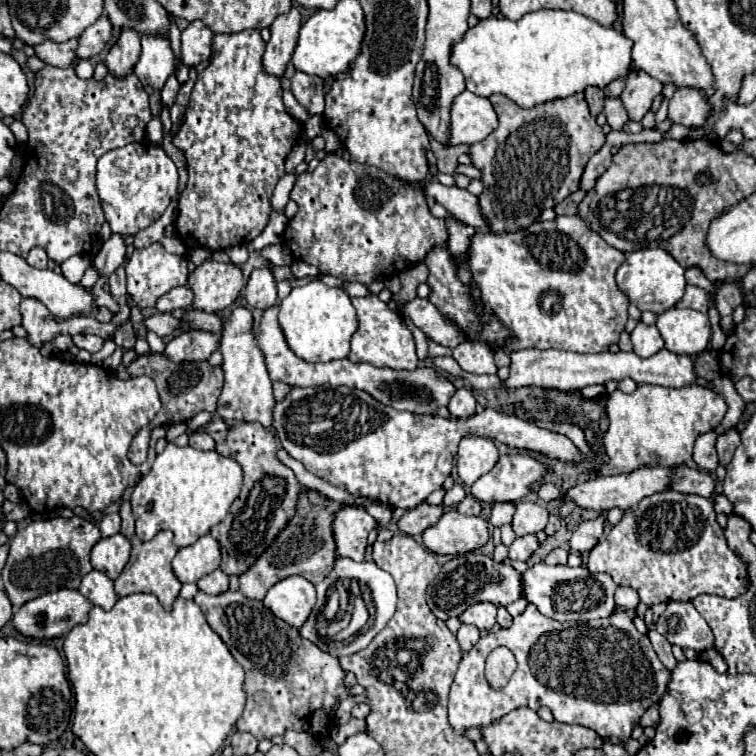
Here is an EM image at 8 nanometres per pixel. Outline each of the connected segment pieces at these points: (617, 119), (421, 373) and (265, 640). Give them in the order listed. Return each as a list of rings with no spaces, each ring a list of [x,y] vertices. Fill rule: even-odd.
[[[605,98],[603,114],[607,116],[607,124],[609,124],[613,130],[623,130],[625,122],[629,120],[629,114],[627,114],[621,98]]]
[[[278,305],[267,308],[259,326],[257,326],[257,332],[255,332],[257,340],[259,340],[259,346],[263,348],[271,380],[281,380],[289,386],[301,386],[301,388],[303,386],[323,386],[323,384],[359,388],[359,390],[371,394],[377,402],[393,406],[395,410],[413,412],[413,414],[429,414],[429,416],[435,416],[439,406],[447,406],[451,396],[457,390],[449,378],[441,376],[435,368],[429,368],[429,366],[415,368],[415,370],[407,372],[407,370],[393,370],[393,368],[377,368],[377,366],[371,366],[367,362],[353,364],[347,358],[331,360],[331,362],[325,362],[325,364],[321,364],[321,362],[319,364],[309,364],[309,362],[297,358],[291,352],[291,348],[287,346],[283,330],[279,328],[279,322],[277,322],[277,312],[279,312]],[[409,388],[421,388],[421,390],[415,392],[415,390],[409,390]]]
[[[199,592],[195,602],[245,670],[243,690],[247,704],[241,718],[235,722],[239,732],[251,732],[257,740],[283,736],[287,730],[307,732],[319,738],[329,728],[331,710],[345,698],[351,698],[351,688],[345,686],[345,670],[339,660],[319,650],[313,642],[299,636],[299,630],[273,616],[259,600],[249,600],[241,592],[223,592],[209,596]]]

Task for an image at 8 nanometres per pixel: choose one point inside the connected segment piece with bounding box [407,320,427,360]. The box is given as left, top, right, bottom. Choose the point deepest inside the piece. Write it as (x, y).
(421, 341)

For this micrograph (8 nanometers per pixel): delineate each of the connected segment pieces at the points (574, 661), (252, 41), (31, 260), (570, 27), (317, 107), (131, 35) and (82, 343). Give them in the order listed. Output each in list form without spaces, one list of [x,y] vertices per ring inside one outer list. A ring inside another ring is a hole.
[[[529,604],[523,614],[513,618],[513,624],[509,628],[499,628],[497,632],[481,636],[481,640],[463,656],[449,690],[449,726],[455,734],[463,734],[467,728],[473,726],[489,726],[491,722],[499,720],[501,716],[519,706],[529,706],[533,710],[537,710],[539,706],[547,706],[559,722],[583,724],[599,732],[599,736],[603,738],[625,742],[629,740],[633,726],[639,722],[643,712],[653,702],[659,702],[663,692],[667,692],[669,680],[671,672],[659,662],[649,638],[637,632],[625,610],[617,608],[607,618],[575,624],[551,620],[543,616],[535,608],[535,604]],[[497,646],[511,648],[517,658],[517,670],[513,672],[509,684],[499,692],[493,690],[485,680],[485,658]]]
[[[259,30],[237,34],[215,34],[209,66],[197,74],[195,88],[179,132],[173,144],[185,154],[189,184],[179,196],[177,234],[185,246],[207,246],[223,250],[237,244],[249,244],[263,232],[271,214],[271,194],[279,178],[285,176],[285,158],[299,140],[301,122],[287,114],[281,100],[279,78],[263,72],[261,60],[265,42]]]
[[[37,246],[37,248],[33,248],[33,250],[29,252],[29,256],[27,256],[25,260],[27,260],[27,264],[33,266],[33,268],[47,268],[47,260],[49,260],[49,258],[47,258],[47,254],[43,252],[43,248]]]
[[[537,10],[525,14],[517,22],[491,16],[487,20],[479,20],[479,24],[469,28],[459,42],[451,44],[451,64],[463,72],[469,92],[477,96],[505,94],[521,108],[533,108],[547,100],[567,98],[575,92],[583,92],[587,86],[605,88],[611,80],[629,74],[631,62],[631,40],[613,28],[605,28],[583,14],[567,10]]]
[[[295,72],[291,78],[291,92],[295,94],[297,102],[313,116],[321,114],[325,108],[325,90],[323,90],[323,78],[309,76],[305,72]]]
[[[125,28],[121,32],[117,44],[109,50],[109,54],[105,58],[105,66],[115,78],[125,78],[133,72],[133,68],[139,60],[139,54],[141,54],[139,34]]]
[[[77,334],[73,336],[73,342],[77,348],[81,350],[87,350],[87,352],[97,352],[101,346],[103,346],[103,338],[99,336],[93,336],[93,334]]]

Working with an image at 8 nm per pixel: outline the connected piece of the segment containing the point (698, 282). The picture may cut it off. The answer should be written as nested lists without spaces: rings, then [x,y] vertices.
[[[687,268],[687,270],[685,270],[685,278],[687,278],[689,284],[713,292],[713,284],[703,276],[703,272],[699,272],[699,268]]]

